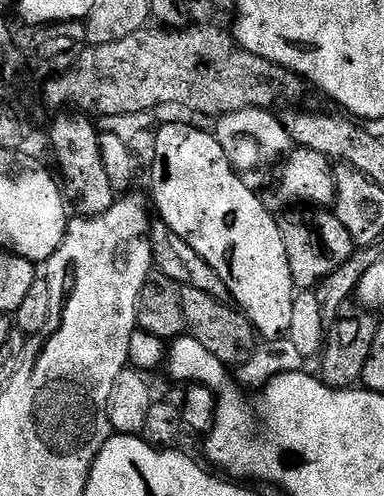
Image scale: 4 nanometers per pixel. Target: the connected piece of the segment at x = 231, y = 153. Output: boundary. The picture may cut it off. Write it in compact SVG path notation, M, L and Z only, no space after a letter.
M249 109L224 114L217 119L216 126L218 143L220 148L224 148L224 156L228 156L231 168L241 178L242 183L255 192L261 191L267 185L266 169L274 161L277 163L285 159L292 149L290 137L282 126L281 117L268 110Z

